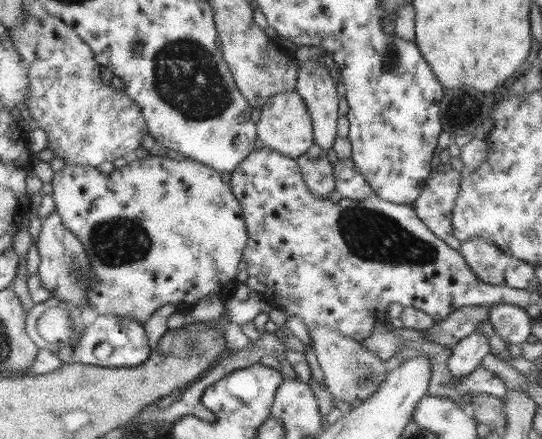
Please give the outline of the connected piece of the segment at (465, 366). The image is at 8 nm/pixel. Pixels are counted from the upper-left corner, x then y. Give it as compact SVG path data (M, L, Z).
M476 330L453 346L451 358L447 364L448 370L453 378L468 376L473 370L481 366L483 358L488 353L487 336Z

